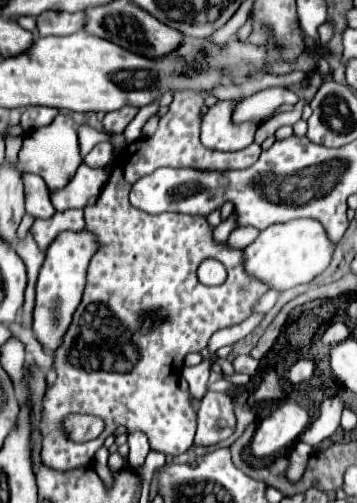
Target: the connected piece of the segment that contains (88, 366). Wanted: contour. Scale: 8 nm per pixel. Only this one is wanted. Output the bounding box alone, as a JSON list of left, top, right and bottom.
[41,92,267,470]

